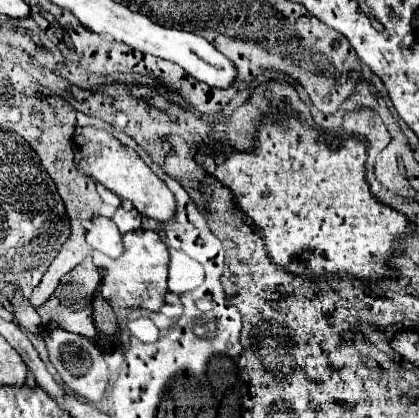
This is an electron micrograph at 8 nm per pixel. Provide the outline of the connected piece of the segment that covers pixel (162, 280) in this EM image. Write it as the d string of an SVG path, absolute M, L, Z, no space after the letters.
M133 230L133 232L123 234L123 246L125 246L125 252L117 260L105 258L97 250L93 252L93 262L103 272L103 282L100 283L99 290L101 289L101 284L105 284L109 290L113 290L117 300L112 297L112 301L117 302L120 307L147 308L151 312L157 312L165 304L165 294L167 294L167 266L169 266L169 250L167 250L167 246L161 242L157 232L153 232L153 230Z

